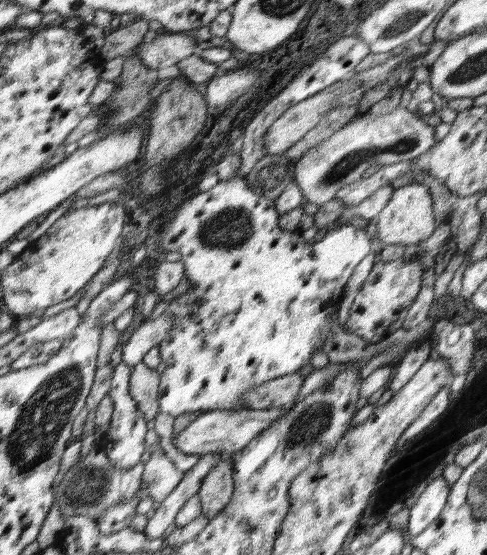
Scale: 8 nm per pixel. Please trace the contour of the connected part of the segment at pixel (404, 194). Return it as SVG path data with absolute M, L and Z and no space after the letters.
M409 183L393 190L387 204L377 214L376 234L383 245L405 244L414 249L418 242L427 240L438 227L434 216L434 197L423 183Z

